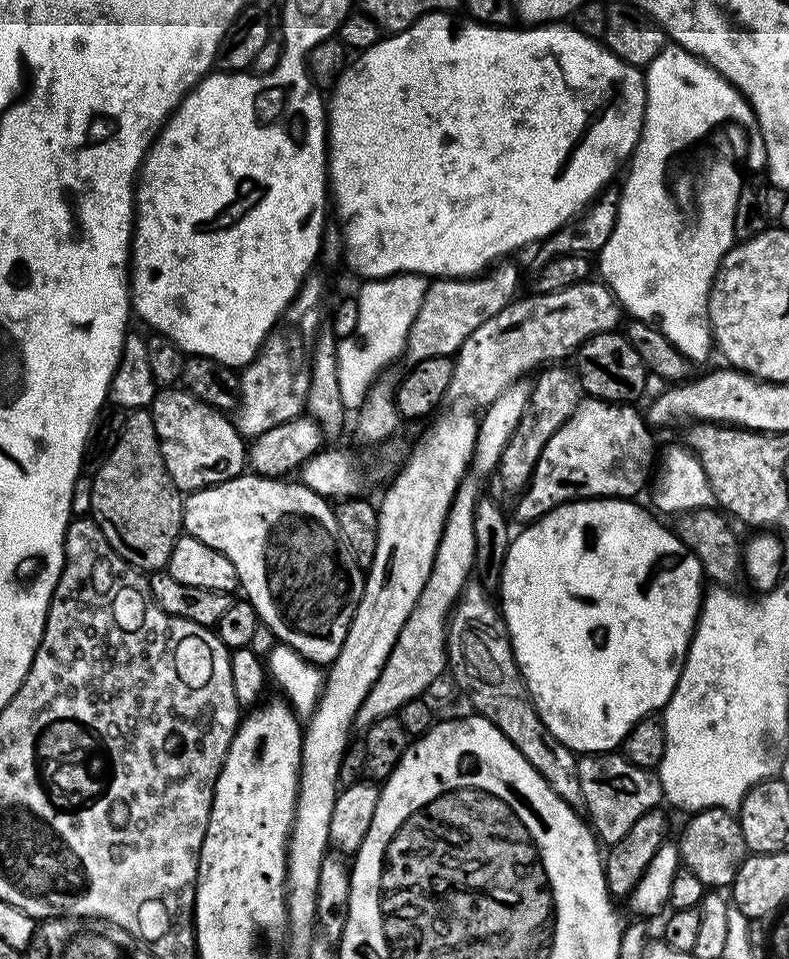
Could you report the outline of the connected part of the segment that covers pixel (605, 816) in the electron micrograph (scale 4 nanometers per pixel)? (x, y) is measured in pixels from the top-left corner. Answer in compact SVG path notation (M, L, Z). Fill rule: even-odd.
M623 754L581 755L576 761L576 774L581 784L582 808L588 811L590 827L608 846L616 844L637 818L642 818L646 810L657 807L662 800L659 779L649 769L631 764Z

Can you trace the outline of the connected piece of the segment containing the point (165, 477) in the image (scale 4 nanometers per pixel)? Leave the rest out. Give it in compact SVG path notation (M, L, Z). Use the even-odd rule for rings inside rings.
M127 419L118 436L120 436L118 442L112 450L109 449L108 458L97 470L92 480L90 516L102 530L107 544L133 569L140 572L163 571L182 534L180 530L182 528L181 499L183 497L166 470L152 419Z

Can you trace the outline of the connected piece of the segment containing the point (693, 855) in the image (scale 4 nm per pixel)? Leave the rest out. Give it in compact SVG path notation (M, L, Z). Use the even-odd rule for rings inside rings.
M704 808L691 813L687 819L678 839L681 865L688 868L690 874L694 874L694 878L704 884L705 889L727 889L734 882L744 857L749 855L746 842L742 842L739 819L721 808Z

